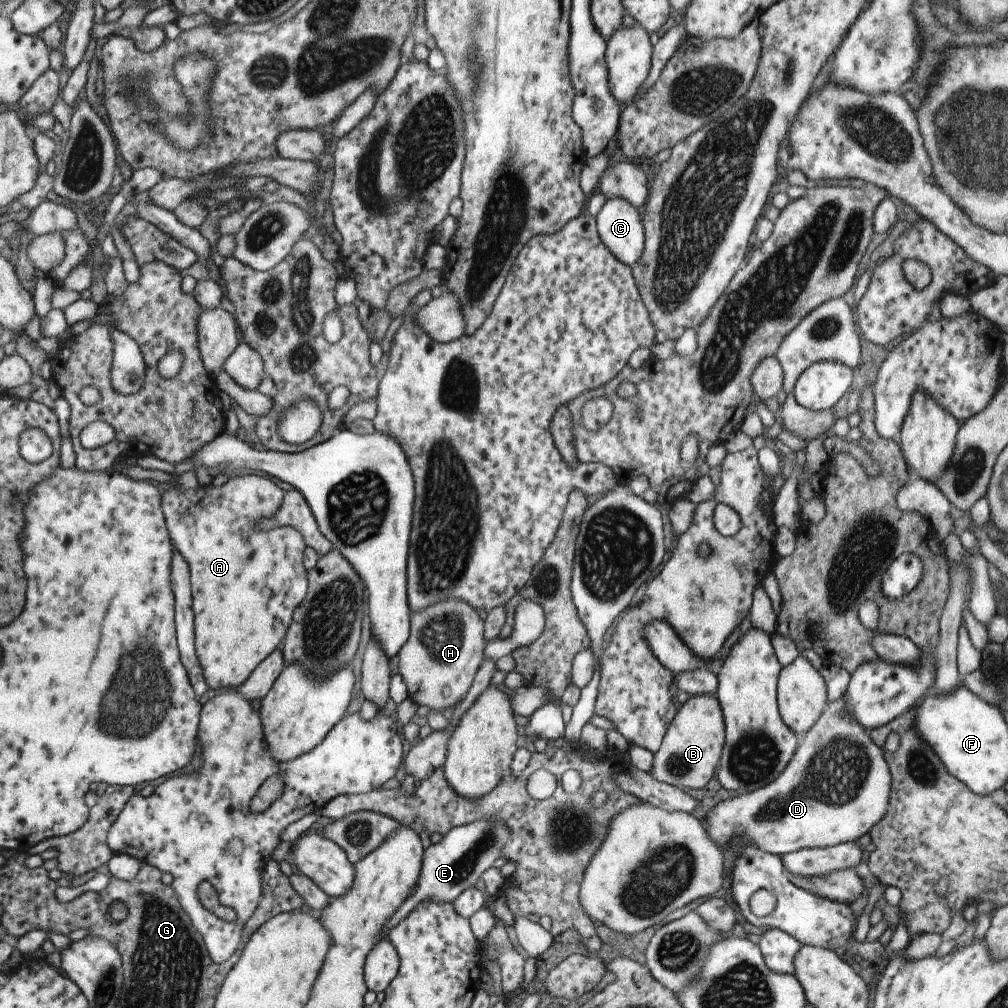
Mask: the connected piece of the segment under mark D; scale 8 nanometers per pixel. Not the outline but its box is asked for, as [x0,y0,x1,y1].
[701,695,890,857]

